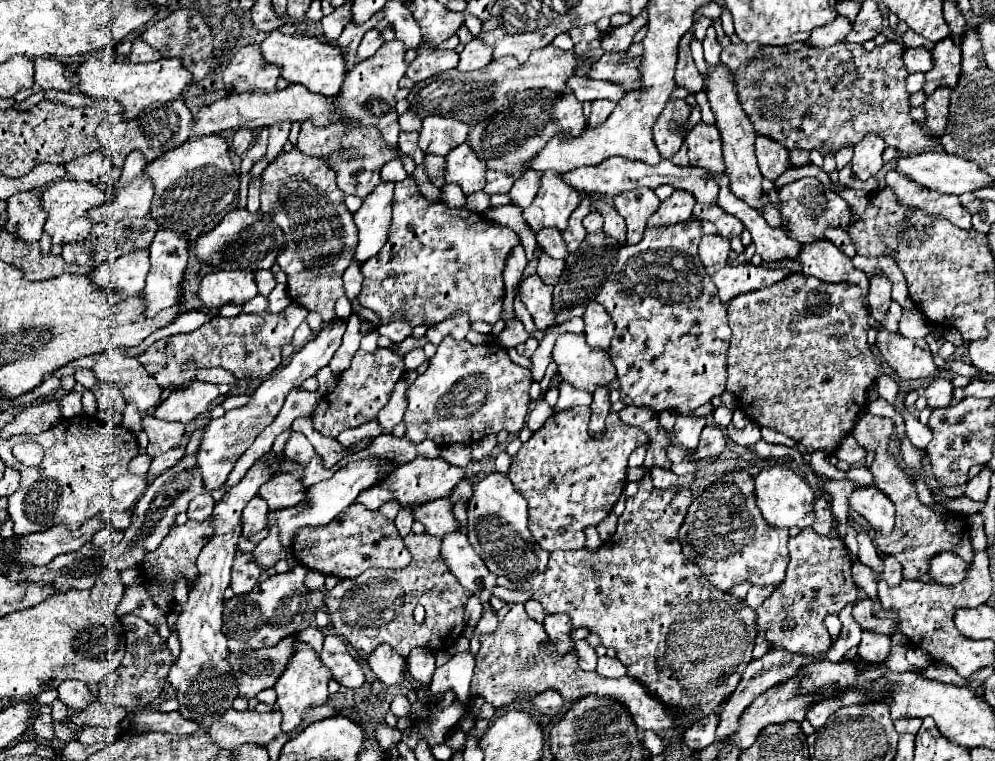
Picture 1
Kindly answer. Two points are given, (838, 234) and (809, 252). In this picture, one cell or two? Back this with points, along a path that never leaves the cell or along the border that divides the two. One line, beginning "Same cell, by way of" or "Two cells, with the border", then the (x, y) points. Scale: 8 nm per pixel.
Two cells, with the border (823, 238), (828, 239), (828, 241), (834, 243), (834, 245), (838, 247), (838, 249), (842, 251), (843, 254), (847, 255), (847, 258), (852, 258)

